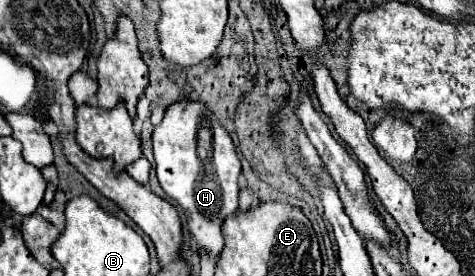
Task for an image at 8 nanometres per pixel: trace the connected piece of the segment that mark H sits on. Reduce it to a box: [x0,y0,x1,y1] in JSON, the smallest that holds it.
[153,100,241,256]

